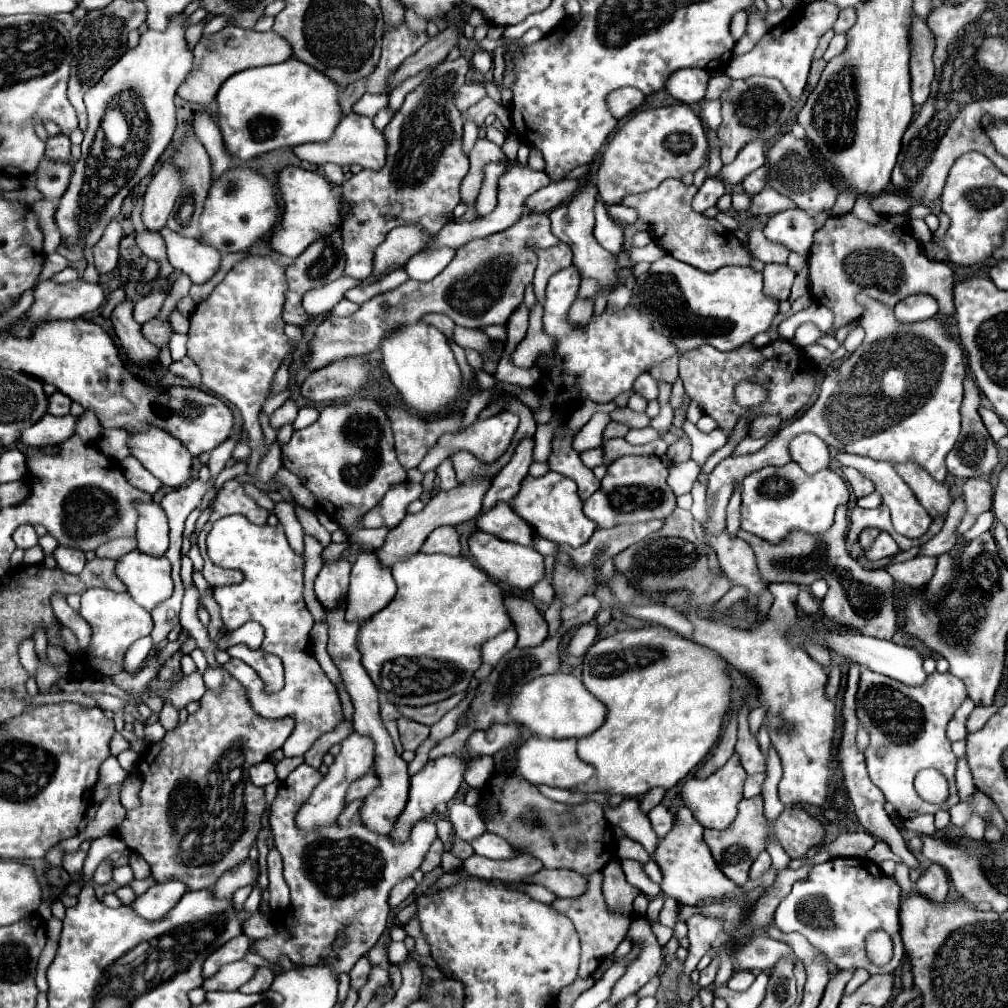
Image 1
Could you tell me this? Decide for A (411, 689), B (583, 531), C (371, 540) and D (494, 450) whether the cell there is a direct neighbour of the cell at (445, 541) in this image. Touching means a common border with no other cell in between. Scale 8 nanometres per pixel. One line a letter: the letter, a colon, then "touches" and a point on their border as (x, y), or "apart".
A: touches (439, 552)
B: apart
C: apart
D: apart

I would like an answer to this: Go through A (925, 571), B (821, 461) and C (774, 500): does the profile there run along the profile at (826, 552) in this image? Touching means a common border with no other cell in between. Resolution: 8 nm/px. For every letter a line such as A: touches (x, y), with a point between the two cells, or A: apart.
A: touches (891, 576)
B: apart
C: touches (794, 530)

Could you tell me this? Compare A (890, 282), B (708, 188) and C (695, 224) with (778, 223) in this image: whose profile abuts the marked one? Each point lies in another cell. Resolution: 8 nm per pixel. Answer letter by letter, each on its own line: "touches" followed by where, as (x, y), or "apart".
A: touches (812, 241)
B: apart
C: apart

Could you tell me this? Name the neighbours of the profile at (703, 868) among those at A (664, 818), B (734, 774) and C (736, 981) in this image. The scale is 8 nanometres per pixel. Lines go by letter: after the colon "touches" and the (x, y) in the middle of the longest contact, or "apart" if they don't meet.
A: touches (672, 826)
B: touches (693, 814)
C: apart

